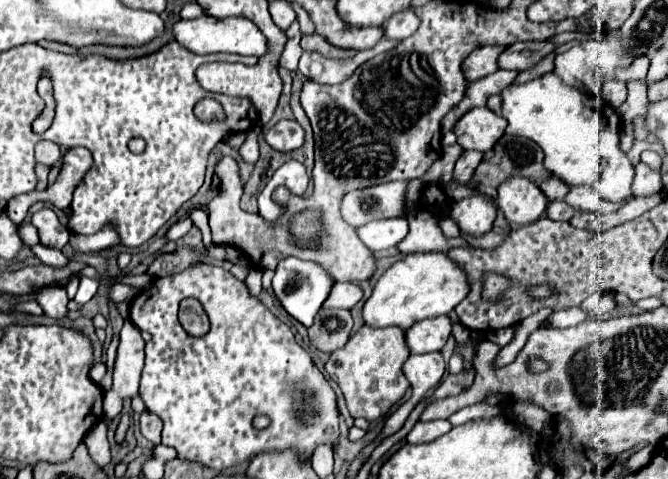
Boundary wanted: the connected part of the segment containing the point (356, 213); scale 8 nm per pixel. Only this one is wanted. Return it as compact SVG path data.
M392 181L380 187L350 191L342 199L342 217L352 227L362 227L376 219L404 217L408 181Z

